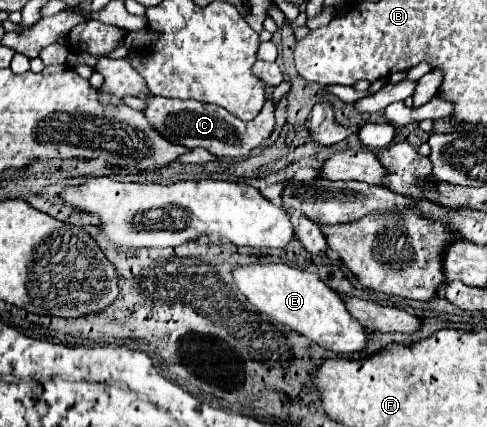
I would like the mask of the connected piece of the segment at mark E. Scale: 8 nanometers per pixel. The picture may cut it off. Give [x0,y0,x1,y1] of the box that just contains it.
[234,263,366,355]

